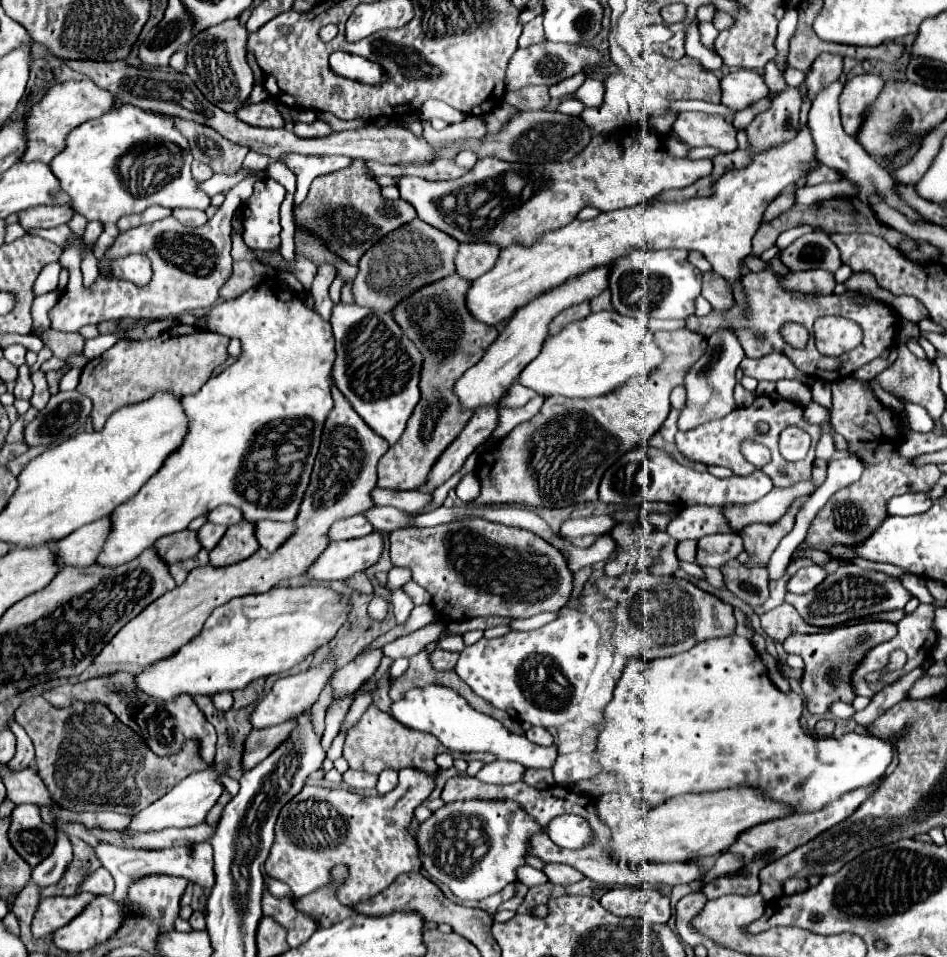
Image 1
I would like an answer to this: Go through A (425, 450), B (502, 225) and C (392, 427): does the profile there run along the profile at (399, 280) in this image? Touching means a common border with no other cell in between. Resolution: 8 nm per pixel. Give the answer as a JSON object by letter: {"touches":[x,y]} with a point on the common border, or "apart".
{"A":{"touches":[421,288]},"B":{"touches":[438,229]},"C":{"touches":[373,308]}}

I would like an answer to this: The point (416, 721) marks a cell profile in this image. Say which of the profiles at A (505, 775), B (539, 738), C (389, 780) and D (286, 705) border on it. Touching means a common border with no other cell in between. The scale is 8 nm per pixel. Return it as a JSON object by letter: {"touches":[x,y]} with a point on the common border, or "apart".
{"A":{"touches":[514,761]},"B":{"touches":[535,743]},"C":"apart","D":"apart"}

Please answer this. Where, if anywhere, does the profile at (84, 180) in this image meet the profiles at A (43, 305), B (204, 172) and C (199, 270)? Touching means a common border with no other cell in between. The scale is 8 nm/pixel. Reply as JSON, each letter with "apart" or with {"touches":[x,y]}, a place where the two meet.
{"A":"apart","B":{"touches":[192,173]},"C":{"touches":[109,247]}}

